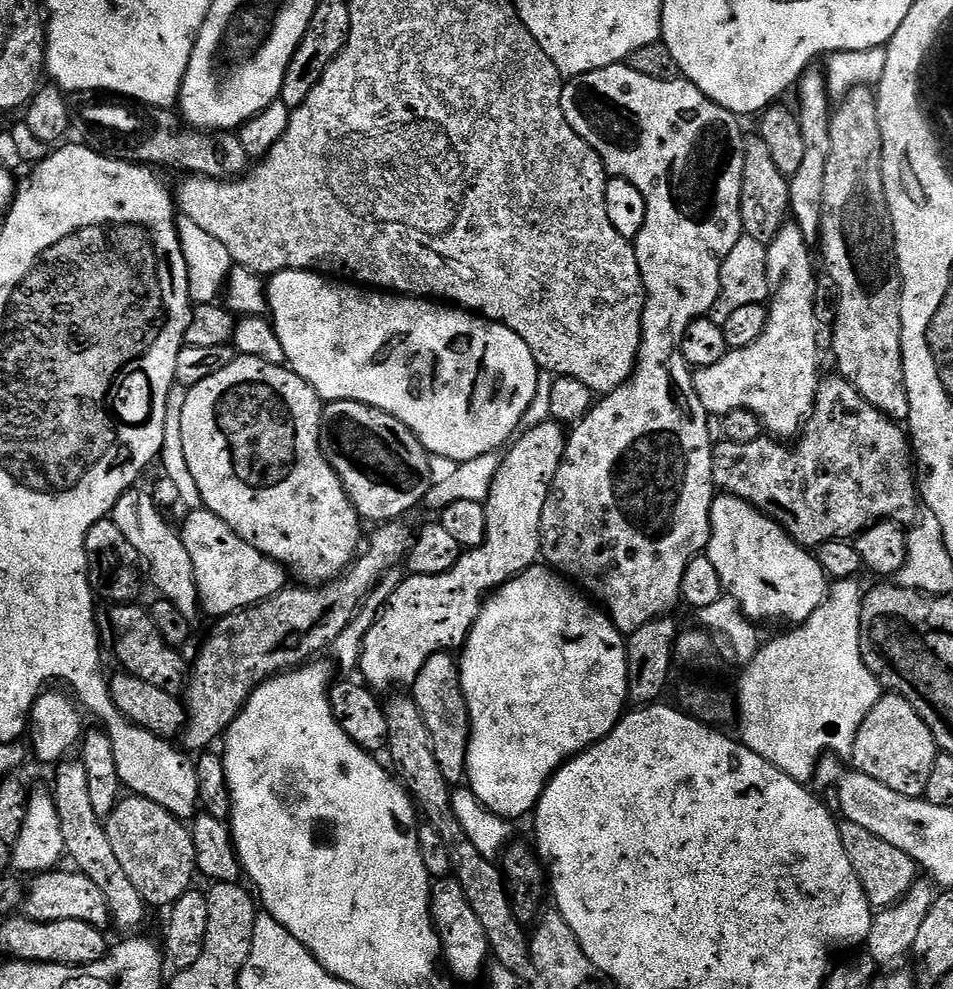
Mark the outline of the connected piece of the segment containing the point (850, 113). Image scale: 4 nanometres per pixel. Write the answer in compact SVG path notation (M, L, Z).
M857 86L843 97L835 105L832 121L830 122L830 158L826 162L826 183L822 186L822 226L820 227L820 239L818 241L820 252L824 255L824 264L827 275L831 276L836 288L840 292L840 301L838 302L838 314L836 315L835 324L831 325L832 332L832 352L836 355L836 364L839 375L845 380L849 380L854 386L854 390L858 390L858 394L862 394L862 398L866 398L866 402L870 402L870 406L874 406L882 414L886 414L891 420L897 422L907 421L910 414L910 402L908 401L908 391L906 390L906 382L904 381L904 359L902 358L902 310L900 309L900 270L896 266L896 239L892 233L892 219L890 218L890 210L886 202L886 190L882 182L882 130L878 122L878 106L876 105L876 92L868 86Z

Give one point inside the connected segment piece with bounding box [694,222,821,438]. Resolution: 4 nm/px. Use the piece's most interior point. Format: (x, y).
(775, 377)

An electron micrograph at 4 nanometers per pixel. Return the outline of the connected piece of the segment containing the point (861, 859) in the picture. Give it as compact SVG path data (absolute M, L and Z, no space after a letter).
M841 819L839 826L842 850L846 850L846 858L850 858L850 866L854 866L854 874L858 874L858 882L862 882L862 890L873 909L886 909L903 900L912 885L918 880L918 874L916 874L916 872L918 873L918 865L912 861L910 854L906 854L906 850L898 850L898 846L890 846L890 842L878 838L878 834L870 834L870 830L866 830L849 820Z

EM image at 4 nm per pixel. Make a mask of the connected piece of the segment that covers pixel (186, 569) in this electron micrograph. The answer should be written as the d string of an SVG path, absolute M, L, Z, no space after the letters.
M129 490L121 494L111 510L110 519L116 523L118 530L122 530L122 534L126 534L130 546L138 550L141 561L146 565L151 587L153 584L160 591L157 593L163 599L174 602L174 606L178 606L178 610L182 610L182 614L186 614L188 620L195 621L196 615L201 615L202 603L190 550L186 550L179 531L168 525L167 518L160 513L159 506L152 501L151 494L136 491Z

